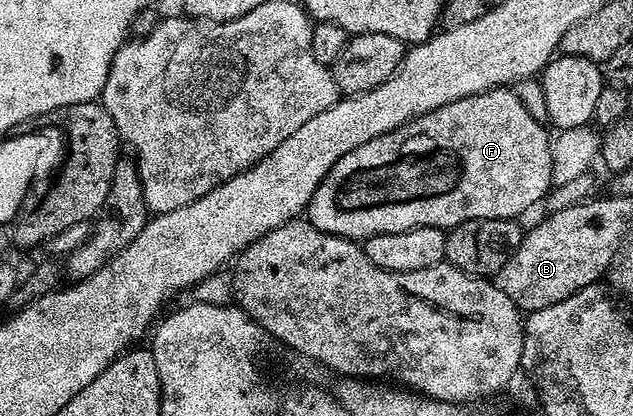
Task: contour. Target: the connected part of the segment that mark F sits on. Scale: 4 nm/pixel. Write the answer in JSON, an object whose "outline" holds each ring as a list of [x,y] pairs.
{"outline":[[[493,87],[490,91],[485,91],[479,95],[469,95],[460,101],[452,101],[440,109],[421,115],[419,119],[413,119],[405,127],[397,127],[372,141],[364,141],[364,145],[352,149],[352,153],[344,153],[344,157],[340,157],[336,161],[336,165],[332,165],[332,169],[324,177],[324,181],[320,181],[312,201],[306,207],[305,218],[312,226],[324,233],[339,235],[355,241],[364,241],[368,237],[376,237],[380,233],[404,233],[408,229],[416,229],[417,227],[451,229],[462,222],[472,221],[476,218],[517,220],[529,207],[536,206],[549,193],[550,187],[552,188],[554,183],[552,153],[550,152],[552,135],[551,132],[546,132],[546,129],[543,124],[534,120],[532,113],[528,113],[528,109],[524,109],[524,105],[520,105],[520,97],[516,97],[513,89]]]}

